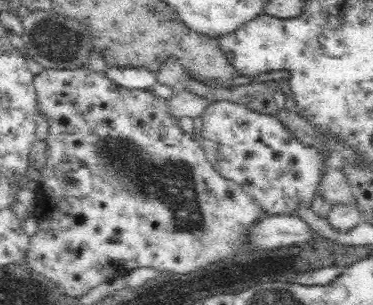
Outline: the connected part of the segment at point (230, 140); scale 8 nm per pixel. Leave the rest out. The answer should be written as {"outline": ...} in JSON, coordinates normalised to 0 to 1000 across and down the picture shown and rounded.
{"outline":[[[582,325],[544,370],[544,489],[609,584],[694,649],[718,698],[791,698],[796,666],[831,672],[855,593],[866,515],[802,469],[737,380],[670,361],[657,341]]]}

